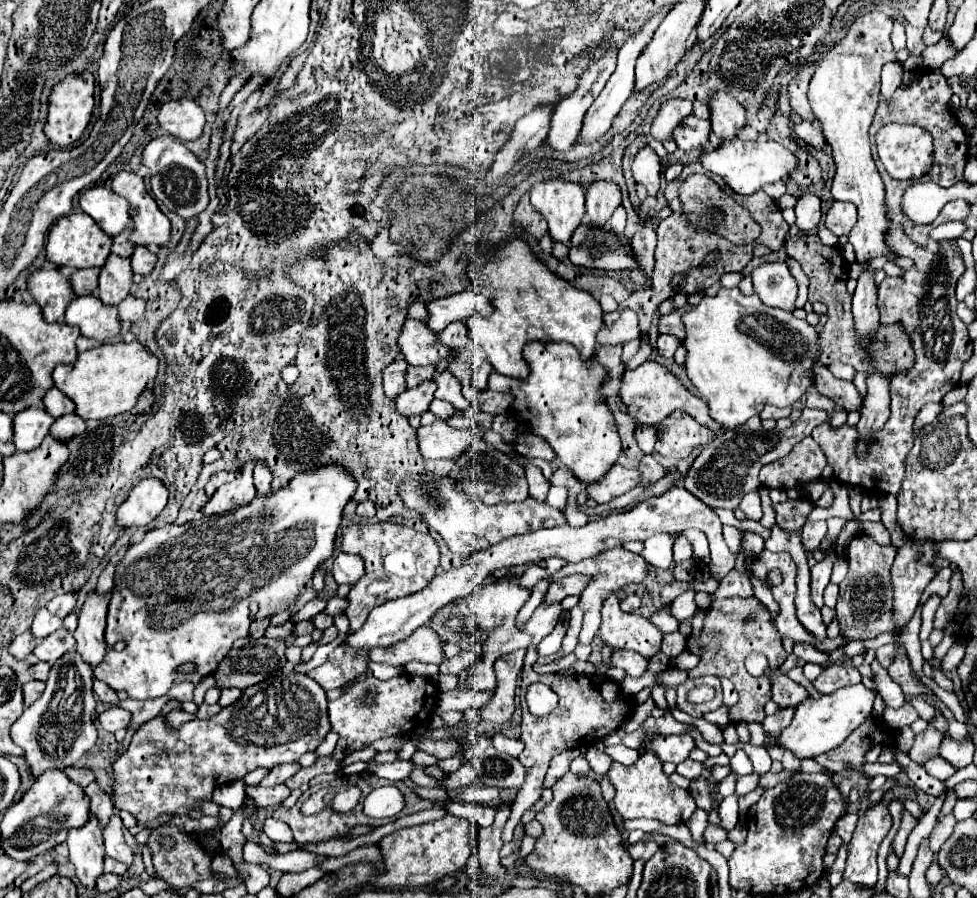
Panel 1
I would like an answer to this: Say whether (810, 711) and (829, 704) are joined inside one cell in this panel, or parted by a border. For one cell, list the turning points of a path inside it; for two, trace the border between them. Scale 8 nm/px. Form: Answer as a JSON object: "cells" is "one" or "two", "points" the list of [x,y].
{"cells":"one","points":[[819,708]]}

